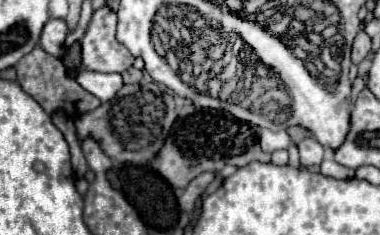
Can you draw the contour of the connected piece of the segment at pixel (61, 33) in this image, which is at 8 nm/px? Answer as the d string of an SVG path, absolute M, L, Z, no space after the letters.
M49 20L41 32L41 48L47 50L47 54L61 58L65 52L65 36L67 36L67 24L65 20Z

